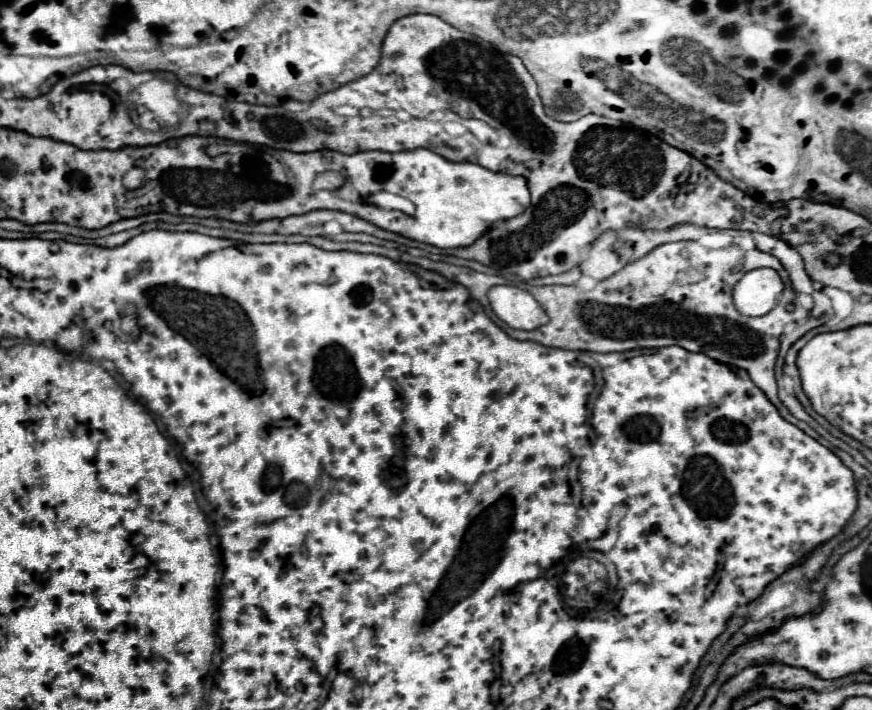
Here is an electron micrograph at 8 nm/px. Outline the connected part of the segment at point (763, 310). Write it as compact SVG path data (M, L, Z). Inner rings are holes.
M758 268L736 284L734 304L744 316L764 316L776 306L782 288L782 280L774 270Z

